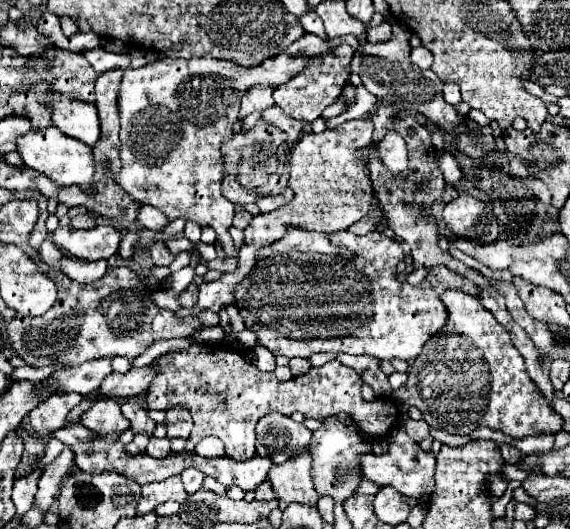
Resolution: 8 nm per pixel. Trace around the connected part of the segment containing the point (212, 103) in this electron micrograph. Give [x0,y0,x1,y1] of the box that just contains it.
[116,34,330,256]

